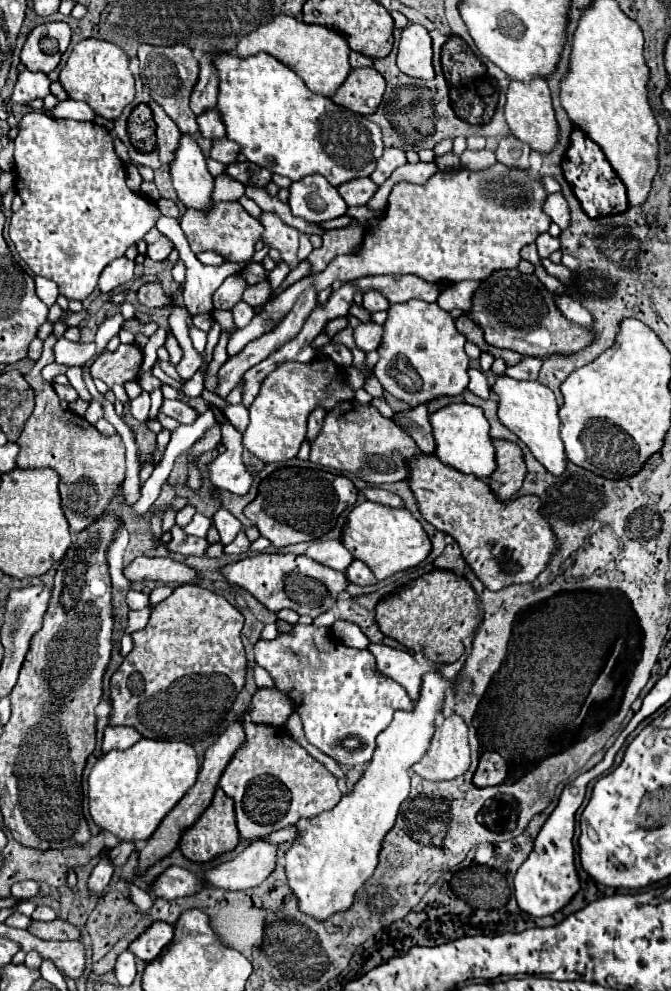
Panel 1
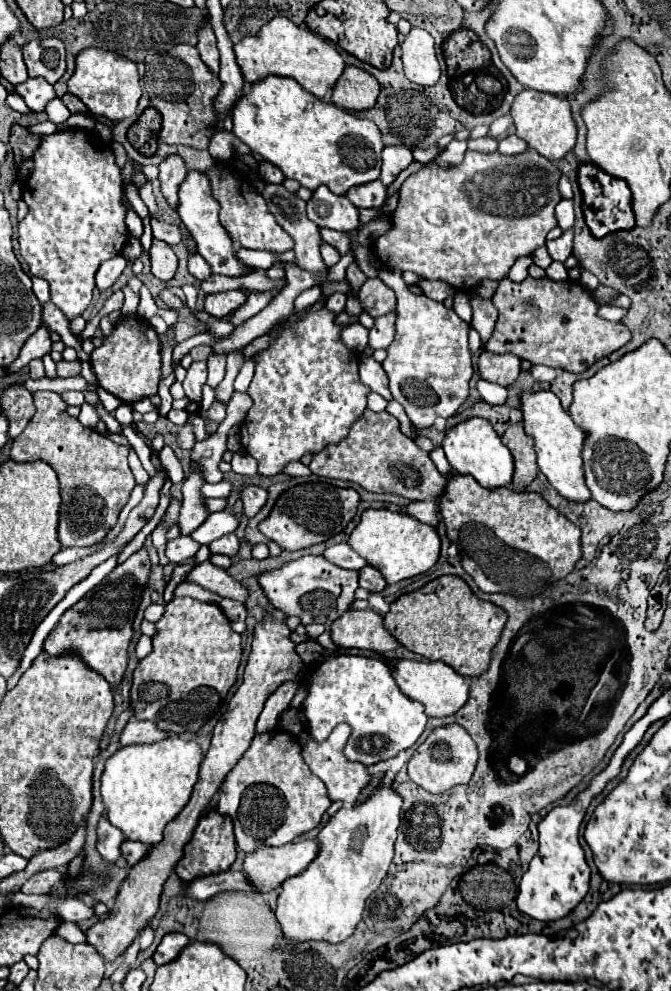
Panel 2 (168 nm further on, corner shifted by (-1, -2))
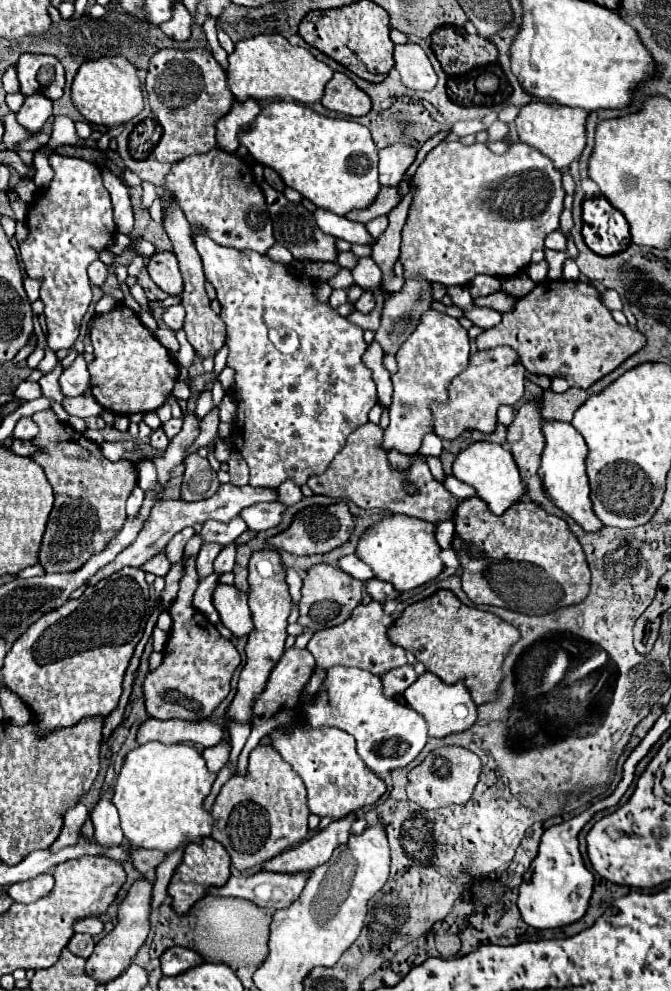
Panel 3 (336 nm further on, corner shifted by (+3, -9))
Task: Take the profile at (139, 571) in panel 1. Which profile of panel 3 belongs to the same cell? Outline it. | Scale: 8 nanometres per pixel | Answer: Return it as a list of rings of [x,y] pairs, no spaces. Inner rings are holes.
[[[219,583],[215,593],[213,593],[213,603],[215,603],[215,609],[219,611],[221,623],[235,637],[243,637],[243,635],[249,635],[253,631],[251,611],[247,605],[247,593],[241,593],[233,585]]]

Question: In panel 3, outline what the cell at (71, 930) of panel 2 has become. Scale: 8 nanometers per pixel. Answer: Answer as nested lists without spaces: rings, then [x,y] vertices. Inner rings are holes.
[[[75,933],[67,945],[73,955],[79,955],[83,959],[89,959],[89,955],[93,953],[93,947],[95,947],[95,941],[91,935],[83,935],[83,933]]]

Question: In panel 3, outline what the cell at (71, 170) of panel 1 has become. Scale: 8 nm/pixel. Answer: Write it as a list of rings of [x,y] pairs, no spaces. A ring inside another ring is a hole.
[[[57,153],[49,157],[49,163],[55,171],[55,177],[51,185],[43,189],[31,203],[25,221],[29,227],[29,237],[25,243],[21,243],[19,251],[27,277],[37,279],[41,283],[41,299],[45,303],[45,317],[47,317],[47,345],[53,353],[57,353],[59,349],[71,349],[79,337],[81,319],[91,303],[91,285],[87,277],[87,267],[97,259],[99,251],[107,247],[107,241],[115,233],[115,221],[113,221],[109,191],[103,187],[101,171],[97,169],[95,163],[77,157],[63,157]]]

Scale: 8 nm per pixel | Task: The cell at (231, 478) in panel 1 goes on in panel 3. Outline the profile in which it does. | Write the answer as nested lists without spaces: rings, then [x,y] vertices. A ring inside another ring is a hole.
[[[255,503],[241,511],[247,527],[253,531],[267,531],[281,523],[281,515],[287,507],[283,503]]]

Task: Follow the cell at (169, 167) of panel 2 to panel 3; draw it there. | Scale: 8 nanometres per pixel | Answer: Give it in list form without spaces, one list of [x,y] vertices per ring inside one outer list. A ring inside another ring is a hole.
[[[173,203],[173,207],[169,207],[167,215],[165,215],[165,231],[173,243],[173,253],[179,259],[179,267],[183,273],[183,281],[185,281],[185,291],[181,297],[181,303],[187,311],[185,317],[185,335],[187,341],[193,345],[195,353],[205,359],[205,357],[213,357],[219,353],[219,349],[225,345],[225,323],[221,321],[221,317],[209,307],[209,297],[205,293],[205,275],[203,275],[203,267],[201,267],[201,257],[195,249],[195,243],[191,241],[191,233],[189,233],[189,223],[183,215],[183,211],[179,211],[179,207]]]

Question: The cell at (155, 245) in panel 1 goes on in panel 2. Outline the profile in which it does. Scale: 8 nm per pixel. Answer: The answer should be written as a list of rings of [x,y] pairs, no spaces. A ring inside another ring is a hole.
[[[153,238],[149,256],[151,256],[151,272],[163,282],[171,280],[175,270],[177,270],[177,256],[173,254],[171,246]]]

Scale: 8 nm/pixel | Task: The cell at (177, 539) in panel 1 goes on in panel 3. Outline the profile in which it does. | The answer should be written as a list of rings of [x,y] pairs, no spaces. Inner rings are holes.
[[[159,553],[159,555],[155,555],[153,559],[149,559],[141,569],[143,569],[145,573],[153,573],[153,575],[157,575],[157,577],[165,577],[165,575],[169,573],[171,565],[169,565],[167,557],[165,557],[163,553]]]

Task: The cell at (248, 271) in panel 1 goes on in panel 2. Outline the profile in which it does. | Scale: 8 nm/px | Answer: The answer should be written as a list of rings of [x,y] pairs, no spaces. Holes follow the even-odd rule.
[[[229,290],[219,294],[209,294],[205,300],[205,312],[209,312],[215,318],[223,318],[235,308],[239,308],[247,300],[247,294],[243,290]]]

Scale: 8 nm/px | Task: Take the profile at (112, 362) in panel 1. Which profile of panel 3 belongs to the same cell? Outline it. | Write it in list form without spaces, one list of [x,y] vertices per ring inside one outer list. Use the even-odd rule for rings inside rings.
[[[119,305],[109,313],[95,315],[91,327],[91,343],[95,349],[95,359],[89,363],[91,393],[105,411],[115,415],[149,413],[159,409],[171,397],[179,367],[169,351],[141,323],[135,311]]]

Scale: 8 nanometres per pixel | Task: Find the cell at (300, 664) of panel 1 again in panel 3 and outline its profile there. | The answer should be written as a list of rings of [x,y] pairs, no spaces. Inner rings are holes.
[[[331,667],[313,705],[305,705],[307,721],[313,727],[339,727],[355,737],[357,753],[375,771],[395,771],[407,767],[427,743],[427,723],[407,705],[383,695],[381,679],[357,667]]]

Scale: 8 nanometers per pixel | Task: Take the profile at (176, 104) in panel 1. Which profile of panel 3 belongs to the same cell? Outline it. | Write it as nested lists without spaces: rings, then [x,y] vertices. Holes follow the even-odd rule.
[[[161,49],[151,57],[145,81],[151,111],[163,127],[161,141],[153,157],[163,163],[177,163],[195,153],[207,153],[215,147],[215,123],[229,113],[233,95],[225,83],[225,71],[209,49]]]

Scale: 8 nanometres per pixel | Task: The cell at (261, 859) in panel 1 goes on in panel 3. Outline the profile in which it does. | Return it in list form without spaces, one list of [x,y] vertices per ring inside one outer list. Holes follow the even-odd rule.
[[[355,813],[331,821],[323,831],[315,833],[313,837],[305,839],[303,843],[287,849],[285,853],[277,855],[275,859],[267,861],[263,867],[265,871],[281,871],[281,873],[297,873],[297,871],[307,871],[315,869],[317,865],[323,865],[325,861],[331,859],[333,851],[347,843],[351,835],[351,825],[355,821]]]

